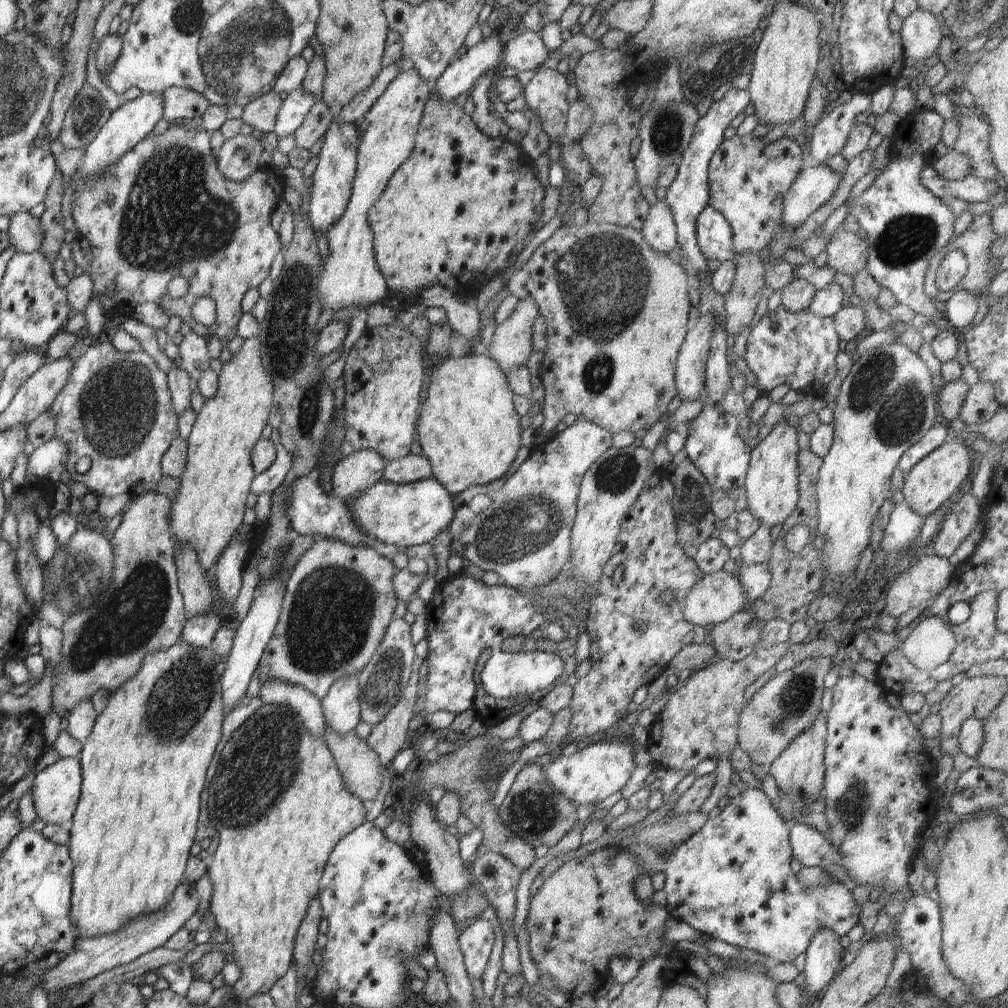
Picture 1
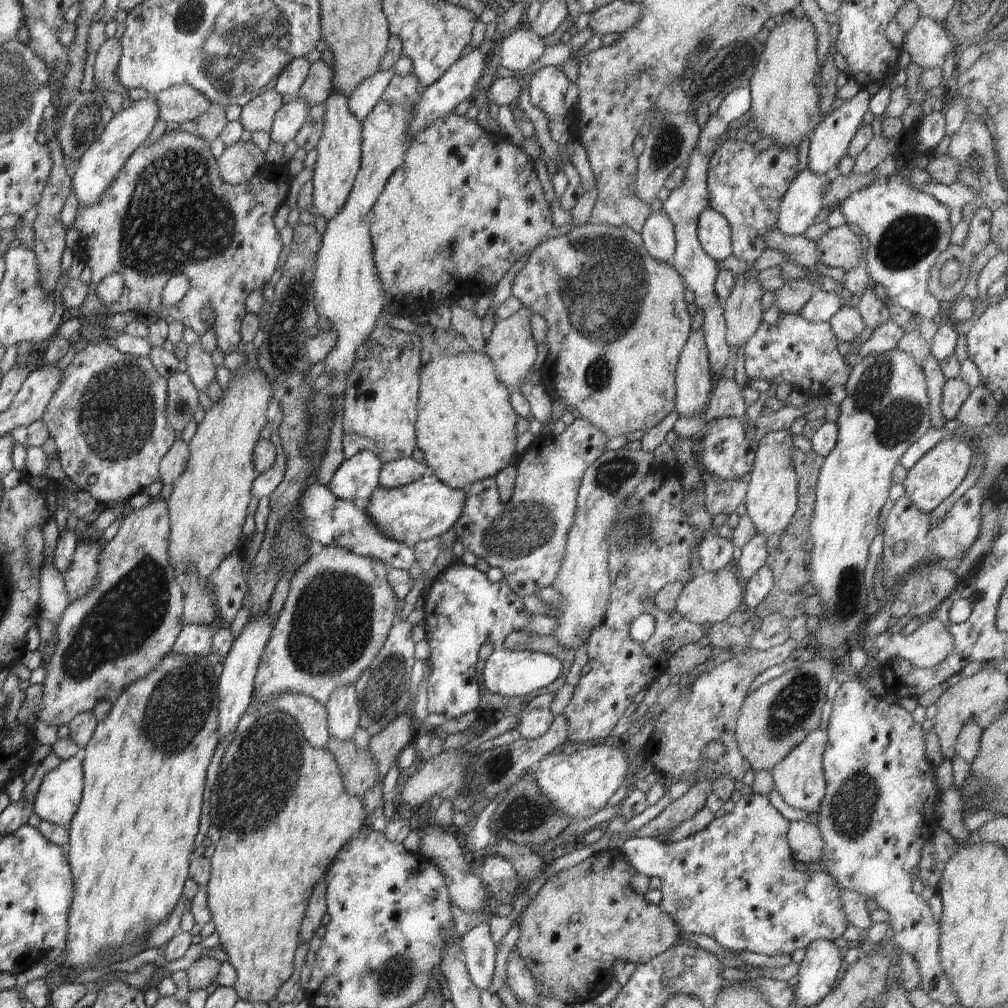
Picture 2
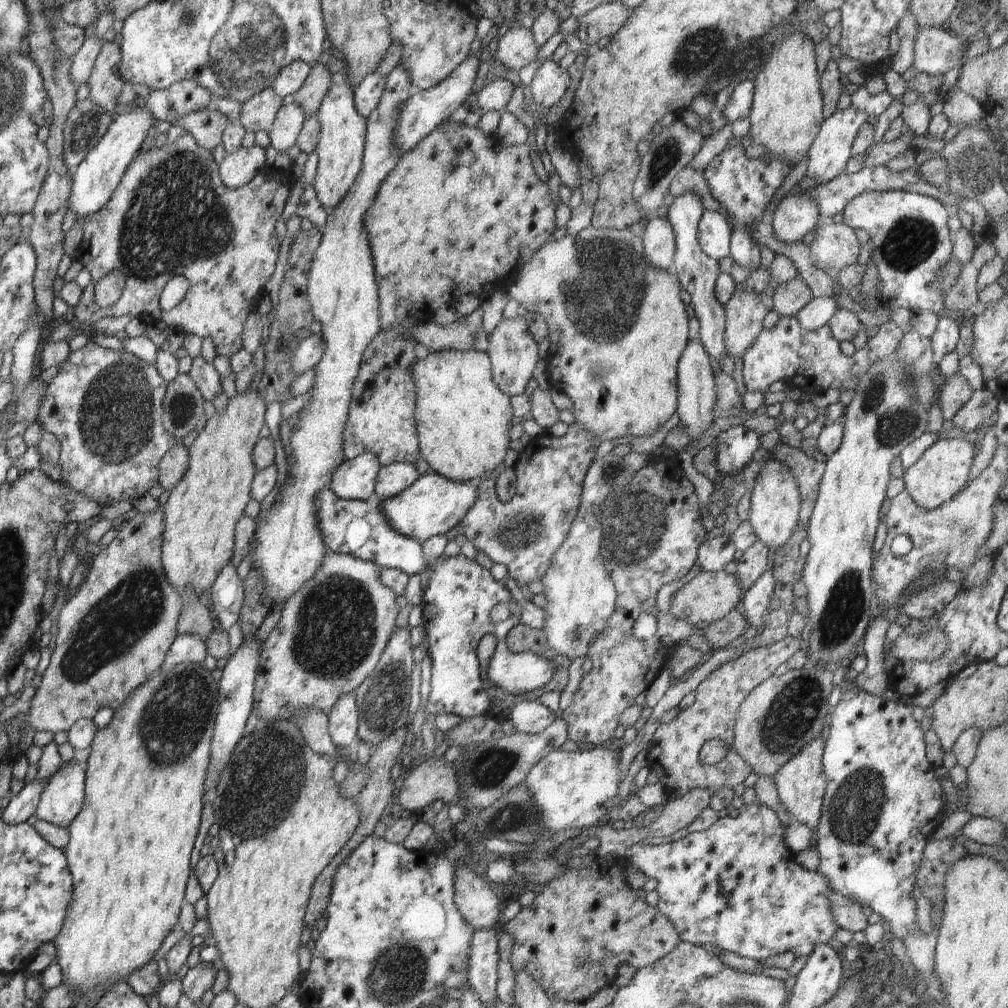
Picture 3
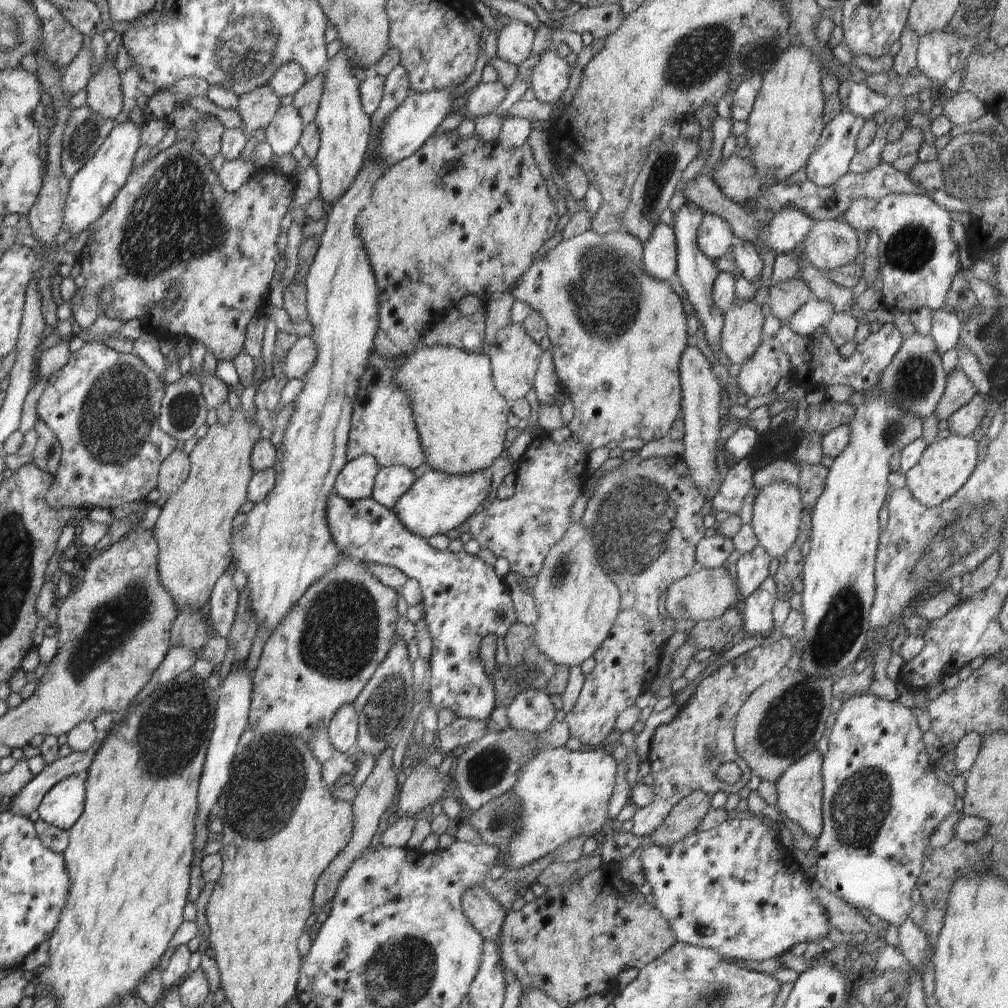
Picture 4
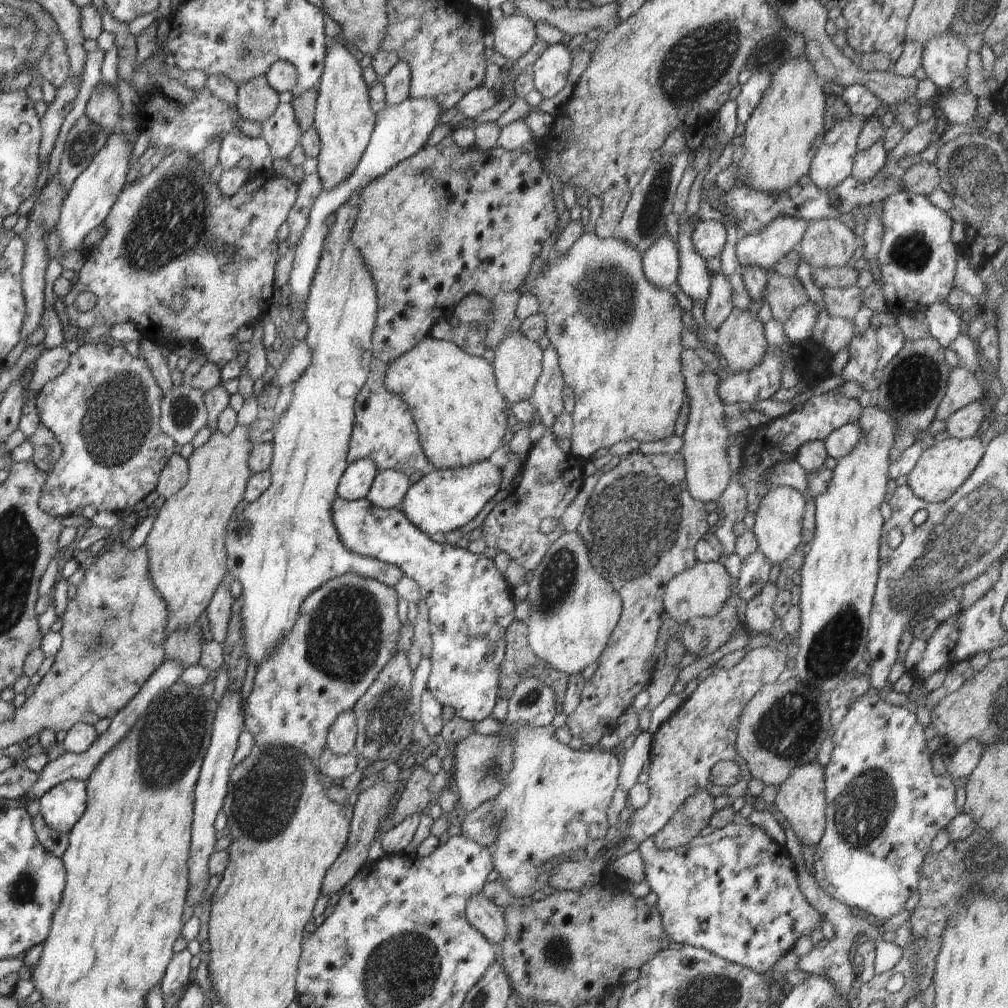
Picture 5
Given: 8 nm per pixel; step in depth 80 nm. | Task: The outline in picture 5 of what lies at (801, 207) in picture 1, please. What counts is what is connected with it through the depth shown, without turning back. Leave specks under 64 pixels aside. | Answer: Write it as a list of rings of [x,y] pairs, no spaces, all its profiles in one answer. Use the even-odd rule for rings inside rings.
[[[781,216],[761,230],[760,232],[752,233],[749,235],[740,236],[737,241],[736,254],[739,262],[739,270],[743,270],[745,266],[754,265],[755,267],[770,271],[786,253],[797,249],[800,244],[806,229],[809,227],[810,222],[804,219],[793,216]]]

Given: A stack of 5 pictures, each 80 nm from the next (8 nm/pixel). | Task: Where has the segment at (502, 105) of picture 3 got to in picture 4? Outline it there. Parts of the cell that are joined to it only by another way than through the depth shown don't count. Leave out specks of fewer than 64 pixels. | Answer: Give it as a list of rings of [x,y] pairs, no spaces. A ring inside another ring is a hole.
[[[500,80],[493,83],[480,83],[468,96],[463,111],[472,117],[483,117],[493,113],[502,104],[507,89]]]

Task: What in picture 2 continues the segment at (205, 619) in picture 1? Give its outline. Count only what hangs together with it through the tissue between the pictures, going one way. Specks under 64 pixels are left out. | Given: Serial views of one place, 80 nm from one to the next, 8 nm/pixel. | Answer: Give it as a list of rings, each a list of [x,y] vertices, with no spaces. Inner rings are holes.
[[[202,624],[185,626],[176,638],[171,653],[207,658],[211,654],[213,634],[211,626],[202,626]]]

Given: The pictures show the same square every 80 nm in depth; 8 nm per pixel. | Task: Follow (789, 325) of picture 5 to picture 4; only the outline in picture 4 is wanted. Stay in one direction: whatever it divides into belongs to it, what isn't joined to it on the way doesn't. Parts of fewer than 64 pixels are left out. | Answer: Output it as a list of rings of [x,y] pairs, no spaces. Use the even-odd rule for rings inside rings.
[[[814,296],[792,316],[788,325],[802,336],[810,336],[820,327],[825,326],[834,312],[834,307],[829,302]]]

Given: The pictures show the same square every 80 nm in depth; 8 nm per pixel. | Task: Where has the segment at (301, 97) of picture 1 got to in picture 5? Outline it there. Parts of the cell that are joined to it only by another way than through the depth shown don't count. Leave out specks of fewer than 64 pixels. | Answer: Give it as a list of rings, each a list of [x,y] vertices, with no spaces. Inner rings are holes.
[[[278,103],[268,120],[262,123],[261,137],[271,148],[273,158],[286,158],[301,139],[301,130],[291,103]]]

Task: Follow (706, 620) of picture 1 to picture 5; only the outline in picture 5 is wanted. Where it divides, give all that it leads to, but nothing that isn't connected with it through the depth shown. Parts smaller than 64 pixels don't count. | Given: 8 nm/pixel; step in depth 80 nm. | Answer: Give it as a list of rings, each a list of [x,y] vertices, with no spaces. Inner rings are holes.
[[[697,562],[691,569],[675,576],[666,583],[663,607],[676,622],[686,622],[698,617],[713,617],[720,612],[723,604],[733,598],[733,579],[725,566],[718,563]]]

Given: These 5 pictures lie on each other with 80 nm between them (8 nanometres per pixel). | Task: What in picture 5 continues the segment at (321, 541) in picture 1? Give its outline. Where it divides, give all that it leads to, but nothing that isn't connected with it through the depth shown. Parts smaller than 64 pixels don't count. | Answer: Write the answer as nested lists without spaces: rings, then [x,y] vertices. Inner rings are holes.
[[[346,573],[331,578],[306,597],[306,600],[302,602],[300,610],[298,611],[298,616],[296,617],[293,628],[290,629],[287,635],[284,635],[279,640],[277,647],[274,647],[273,651],[270,651],[269,655],[261,662],[261,665],[258,666],[252,691],[245,702],[244,729],[252,734],[256,745],[260,747],[269,747],[270,745],[294,747],[316,764],[320,753],[327,746],[327,734],[332,723],[337,719],[337,716],[352,710],[357,700],[370,688],[374,680],[377,679],[378,674],[380,674],[380,671],[385,667],[385,664],[398,652],[398,639],[402,625],[396,613],[398,599],[399,596],[394,587],[382,584],[371,578],[357,575],[356,573]]]

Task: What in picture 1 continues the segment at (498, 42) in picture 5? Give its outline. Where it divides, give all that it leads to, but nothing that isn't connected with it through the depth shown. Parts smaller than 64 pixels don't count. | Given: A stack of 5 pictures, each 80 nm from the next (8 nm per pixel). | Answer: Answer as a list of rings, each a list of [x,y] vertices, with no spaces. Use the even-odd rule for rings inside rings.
[[[531,30],[518,34],[515,38],[505,37],[501,60],[507,67],[519,72],[536,70],[546,63],[549,51],[541,33]]]

